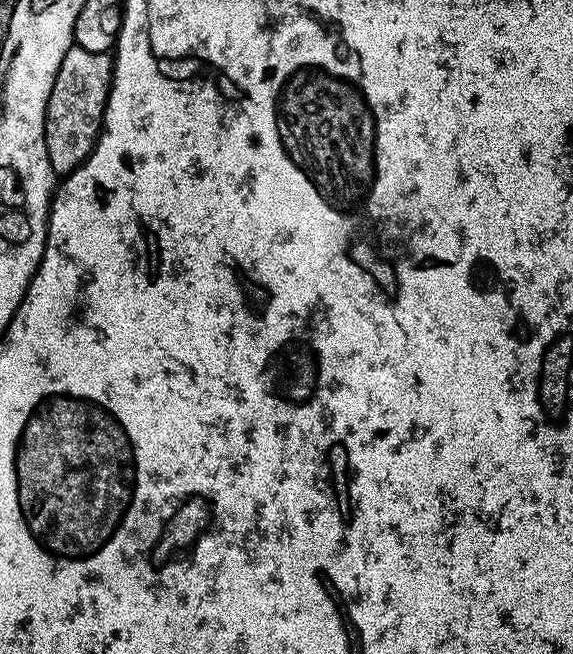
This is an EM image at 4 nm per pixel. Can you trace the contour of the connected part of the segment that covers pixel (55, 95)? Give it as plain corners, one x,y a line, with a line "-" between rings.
73,46
66,58
62,58
62,66
58,66
44,123
46,150
57,177
70,175
94,150
100,129
104,126
104,111
112,89
112,61
109,53
94,54
94,50

